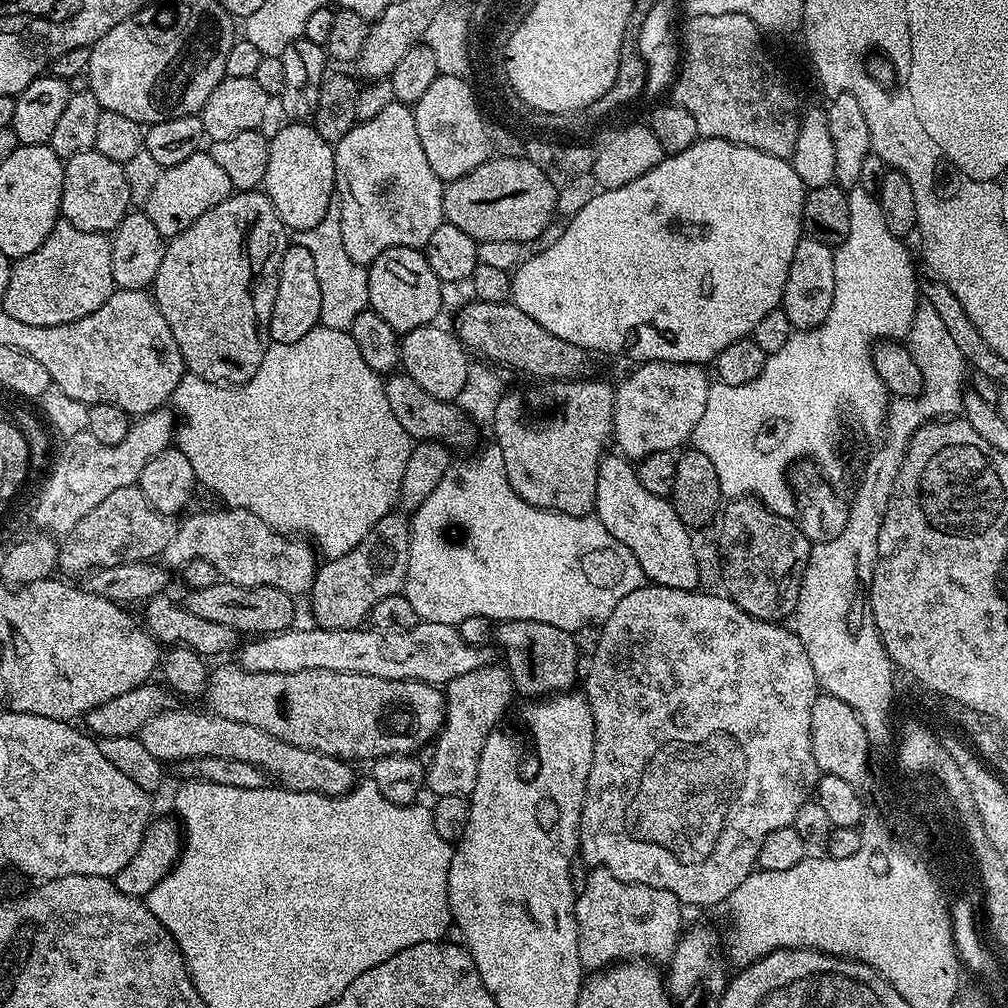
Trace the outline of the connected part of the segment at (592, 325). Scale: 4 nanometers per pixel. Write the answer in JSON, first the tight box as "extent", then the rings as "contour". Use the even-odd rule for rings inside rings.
{"extent":[511,138,804,366],"contour":[[[701,138],[696,143],[691,144],[686,150],[682,150],[673,156],[665,155],[664,160],[658,166],[654,166],[654,170],[650,170],[646,174],[642,174],[642,178],[634,178],[634,182],[626,182],[626,186],[618,186],[617,188],[605,188],[597,191],[594,198],[590,198],[590,202],[586,202],[586,206],[582,206],[582,210],[578,210],[578,214],[574,214],[567,221],[565,233],[554,246],[547,248],[542,253],[529,255],[527,259],[521,263],[520,267],[511,273],[512,277],[512,298],[511,303],[518,306],[518,310],[522,310],[522,314],[530,314],[530,318],[534,318],[534,322],[538,322],[538,326],[543,326],[545,330],[550,330],[550,334],[556,335],[558,338],[564,339],[565,342],[574,342],[574,346],[584,349],[589,354],[595,352],[605,352],[608,356],[624,356],[628,355],[630,359],[636,360],[632,362],[647,362],[649,360],[661,360],[662,362],[678,362],[679,364],[698,364],[708,366],[715,361],[718,354],[722,354],[722,350],[726,350],[726,346],[730,346],[734,342],[751,337],[754,326],[758,326],[758,321],[765,314],[770,314],[770,310],[781,307],[784,299],[784,291],[786,290],[786,274],[790,274],[790,262],[794,262],[794,250],[798,246],[798,242],[802,239],[802,221],[800,215],[804,209],[804,183],[798,178],[798,174],[792,169],[791,163],[785,157],[771,156],[762,150],[754,150],[747,148],[741,144],[731,144],[729,140],[710,140]]]}

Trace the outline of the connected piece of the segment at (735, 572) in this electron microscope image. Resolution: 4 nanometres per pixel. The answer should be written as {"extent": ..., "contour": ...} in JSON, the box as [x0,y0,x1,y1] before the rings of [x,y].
{"extent":[720,496,813,621],"contour":[[[738,496],[723,505],[720,524],[720,556],[724,559],[724,588],[728,599],[759,620],[783,621],[796,610],[800,583],[813,541],[806,538],[795,519],[779,516],[755,496]]]}

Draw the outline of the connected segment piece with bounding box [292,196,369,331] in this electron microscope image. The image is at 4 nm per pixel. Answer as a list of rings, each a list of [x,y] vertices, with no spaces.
[[[334,196],[330,200],[329,209],[318,225],[308,231],[295,232],[292,238],[295,243],[306,246],[306,250],[313,255],[314,274],[317,275],[321,291],[319,325],[326,329],[349,331],[358,314],[369,307],[369,282],[367,269],[354,263],[343,245],[339,197]]]

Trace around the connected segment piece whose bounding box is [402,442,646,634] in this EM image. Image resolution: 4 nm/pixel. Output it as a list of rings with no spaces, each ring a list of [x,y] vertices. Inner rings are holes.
[[[494,442],[488,444],[492,450],[492,484],[484,484],[482,482],[472,482],[468,484],[464,476],[460,476],[457,470],[449,471],[444,476],[442,482],[434,488],[433,493],[427,496],[425,502],[422,502],[410,518],[410,531],[408,540],[408,560],[407,560],[407,578],[404,580],[402,589],[403,595],[406,596],[410,606],[414,612],[422,617],[424,606],[432,606],[432,600],[446,600],[446,602],[476,602],[474,606],[482,606],[482,602],[492,602],[492,615],[488,618],[493,622],[504,623],[506,621],[536,621],[549,623],[550,626],[556,626],[558,629],[567,632],[577,633],[578,629],[590,622],[598,624],[603,622],[617,606],[622,598],[626,598],[626,594],[630,594],[634,590],[643,588],[646,583],[646,577],[642,566],[638,566],[638,558],[634,558],[634,554],[630,554],[630,550],[626,550],[626,546],[622,546],[622,542],[618,542],[618,538],[611,536],[606,526],[593,515],[574,516],[567,515],[564,512],[550,511],[547,508],[538,508],[530,506],[529,503],[516,494],[506,478],[505,462],[502,461],[501,448]],[[446,482],[452,482],[450,488],[442,488]]]

